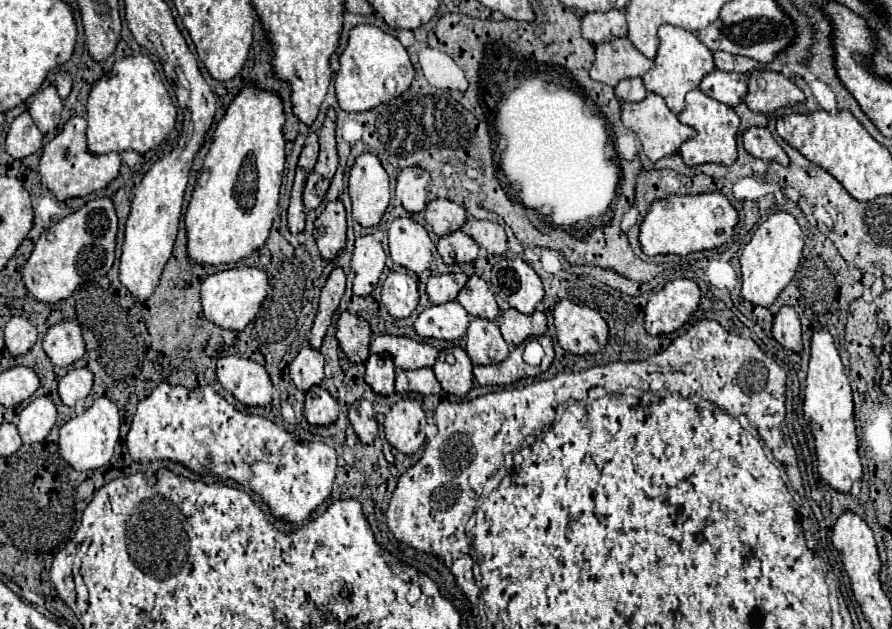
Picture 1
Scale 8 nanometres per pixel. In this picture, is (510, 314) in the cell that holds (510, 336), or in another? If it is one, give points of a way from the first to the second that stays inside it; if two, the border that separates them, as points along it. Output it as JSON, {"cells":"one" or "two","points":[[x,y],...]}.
{"cells":"one","points":[[510,325]]}

